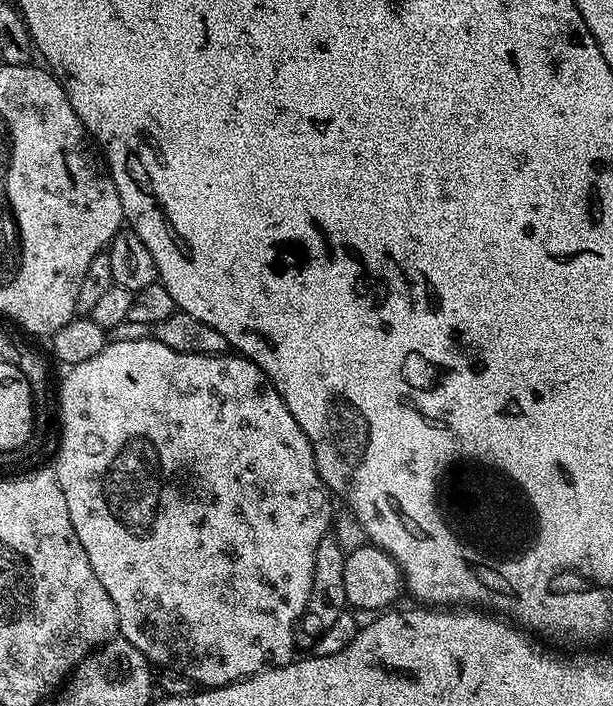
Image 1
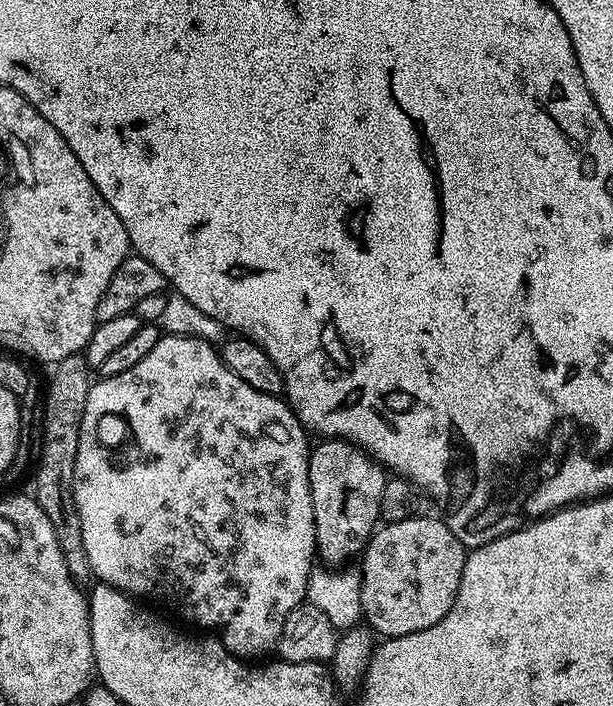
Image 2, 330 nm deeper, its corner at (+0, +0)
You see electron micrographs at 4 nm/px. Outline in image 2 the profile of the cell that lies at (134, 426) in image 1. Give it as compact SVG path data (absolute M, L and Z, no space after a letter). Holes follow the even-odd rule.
M161 335L158 346L154 346L154 350L150 350L150 354L131 370L97 381L88 390L78 434L78 458L74 462L74 502L78 506L78 518L82 518L82 540L91 575L96 576L99 583L114 586L133 598L149 596L152 600L173 604L186 619L193 620L200 627L197 629L214 630L218 639L237 658L264 656L271 648L273 651L280 643L286 618L305 603L308 581L314 571L312 555L318 552L308 477L309 437L289 401L254 390L250 382L242 382L242 378L224 364L213 341L198 336Z

